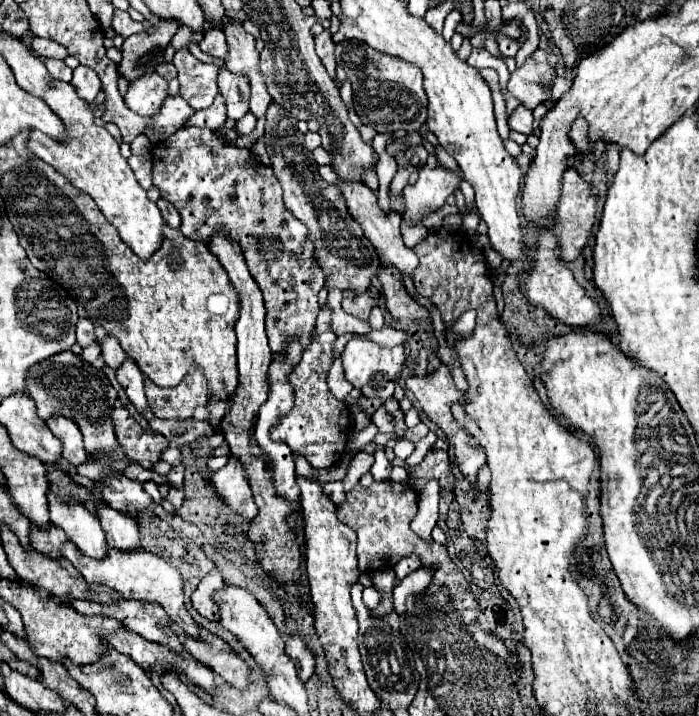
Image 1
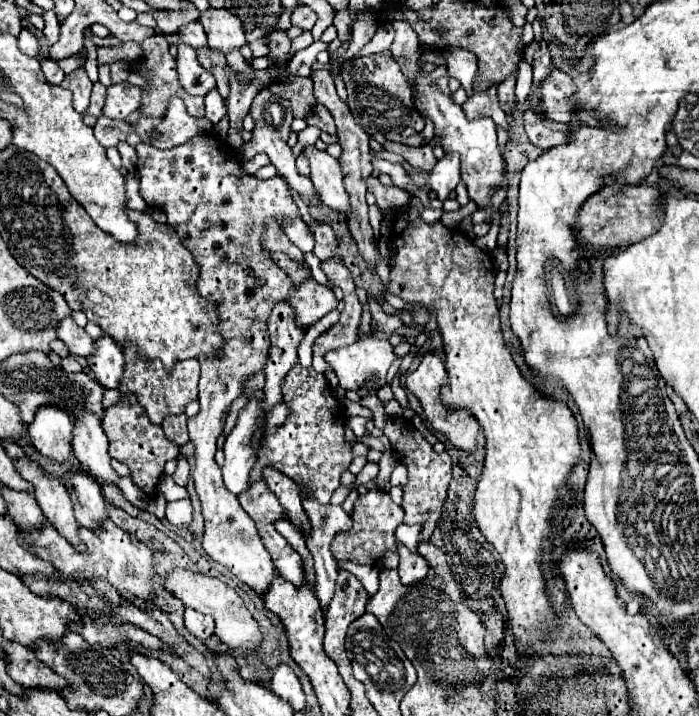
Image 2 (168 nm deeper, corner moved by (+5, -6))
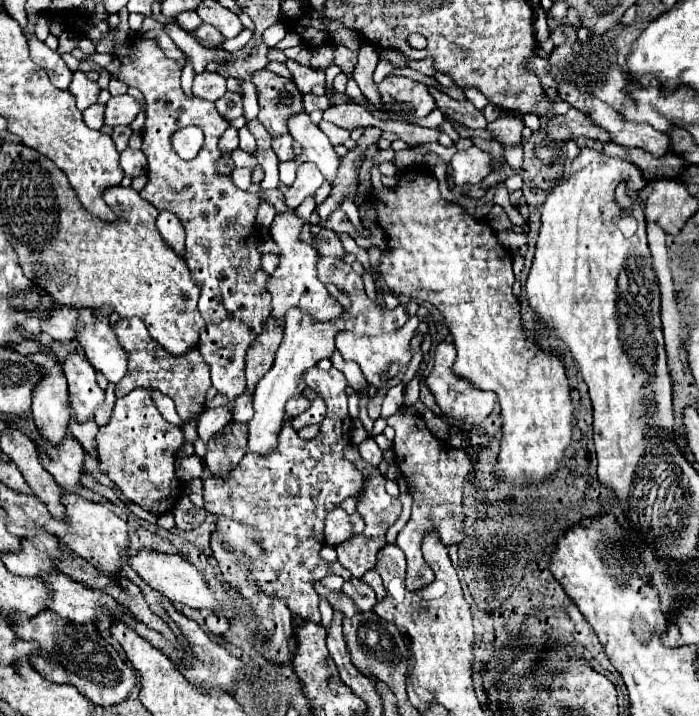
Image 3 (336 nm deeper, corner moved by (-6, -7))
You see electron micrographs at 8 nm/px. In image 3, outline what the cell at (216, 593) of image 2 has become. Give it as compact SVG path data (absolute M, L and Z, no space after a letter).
M141 549L137 555L129 557L129 565L151 589L163 593L173 603L181 603L181 605L187 605L193 609L217 607L217 599L215 599L213 591L209 589L209 585L205 583L203 575L193 565L183 561L179 555L167 555L167 553L157 553L151 549Z

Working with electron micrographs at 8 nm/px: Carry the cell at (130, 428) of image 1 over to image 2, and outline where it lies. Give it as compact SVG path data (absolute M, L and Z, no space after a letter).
M126 394L122 402L104 410L102 428L110 442L110 456L118 462L124 462L132 470L132 480L140 490L144 490L146 494L154 494L154 486L164 474L164 464L180 454L178 446L166 440L162 428L152 424L148 416L144 416L144 410L136 404L136 396L132 394Z

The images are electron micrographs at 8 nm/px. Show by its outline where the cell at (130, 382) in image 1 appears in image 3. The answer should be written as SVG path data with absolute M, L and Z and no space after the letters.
M77 307L83 327L77 333L77 341L83 347L89 363L101 371L109 383L119 383L127 371L127 355L119 349L119 341L111 333L109 319L99 315L99 309Z

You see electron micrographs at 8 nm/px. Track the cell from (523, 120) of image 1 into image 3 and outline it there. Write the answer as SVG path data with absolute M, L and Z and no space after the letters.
M569 109L567 115L555 115L547 121L545 125L545 133L549 135L549 139L553 141L567 141L569 137L593 137L593 139L601 139L601 141L609 141L611 135L601 129L599 125L595 125L591 121L591 117L579 113L577 109Z

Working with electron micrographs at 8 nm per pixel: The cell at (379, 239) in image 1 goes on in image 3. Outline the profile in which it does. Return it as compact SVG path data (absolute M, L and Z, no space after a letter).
M305 111L289 119L289 135L303 147L301 159L315 163L325 179L333 183L339 167L339 157L333 151L329 137L309 119Z

